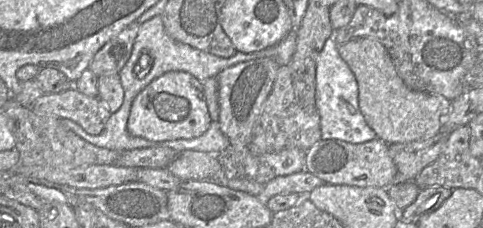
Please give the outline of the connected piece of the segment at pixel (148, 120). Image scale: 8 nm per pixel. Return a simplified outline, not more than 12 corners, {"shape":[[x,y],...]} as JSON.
{"shape":[[169,71],[136,95],[136,137],[199,137],[211,122],[203,83]]}

